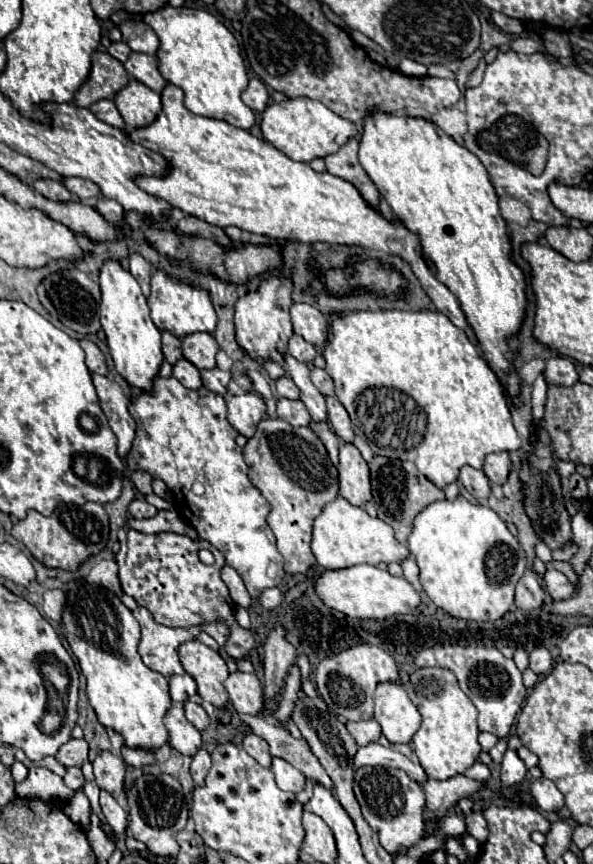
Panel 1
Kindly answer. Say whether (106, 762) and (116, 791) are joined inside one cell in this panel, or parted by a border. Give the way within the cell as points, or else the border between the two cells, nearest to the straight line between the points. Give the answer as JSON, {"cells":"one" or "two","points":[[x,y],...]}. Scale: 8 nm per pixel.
{"cells":"one","points":[[117,790]]}

